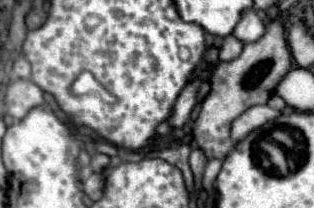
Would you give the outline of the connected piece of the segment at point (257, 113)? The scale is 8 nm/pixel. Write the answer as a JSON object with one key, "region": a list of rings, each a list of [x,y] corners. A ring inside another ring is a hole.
{"region":[[[255,105],[255,107],[249,107],[249,111],[241,113],[235,121],[233,121],[233,127],[231,127],[231,139],[237,143],[241,141],[245,135],[249,135],[253,129],[265,125],[267,121],[273,121],[277,119],[281,113],[271,109],[269,105]]]}

